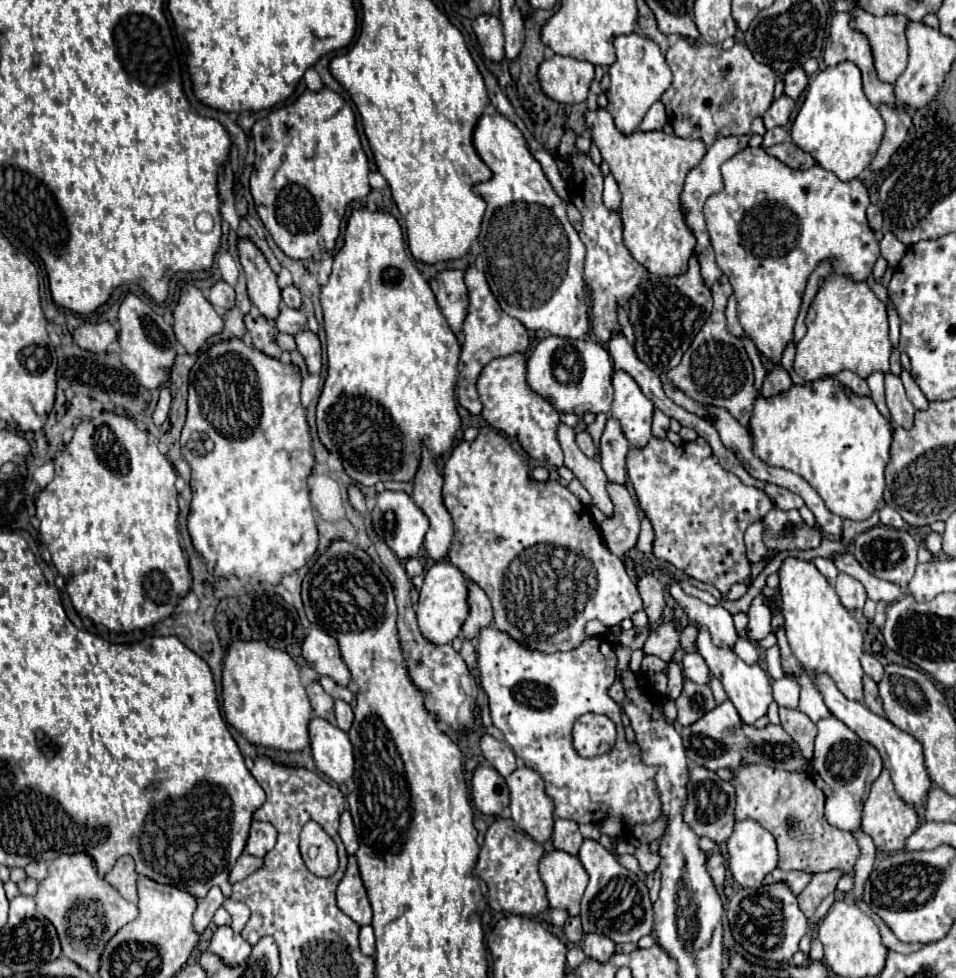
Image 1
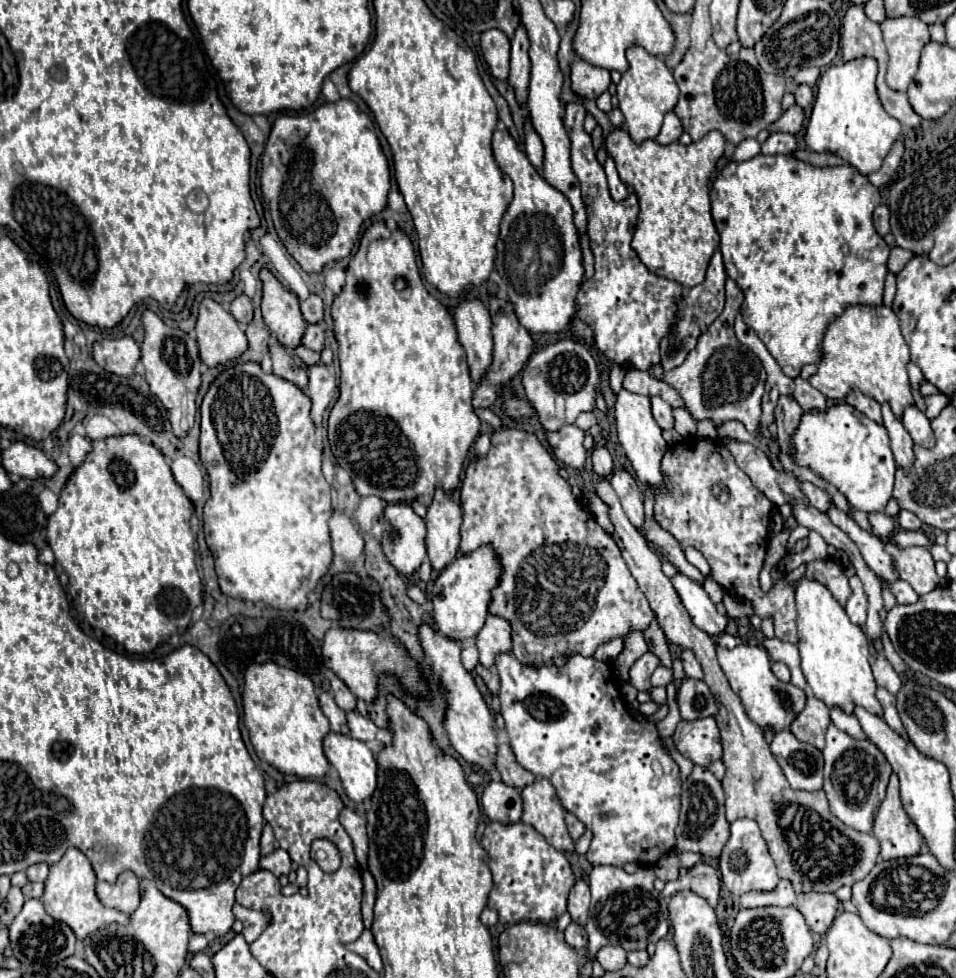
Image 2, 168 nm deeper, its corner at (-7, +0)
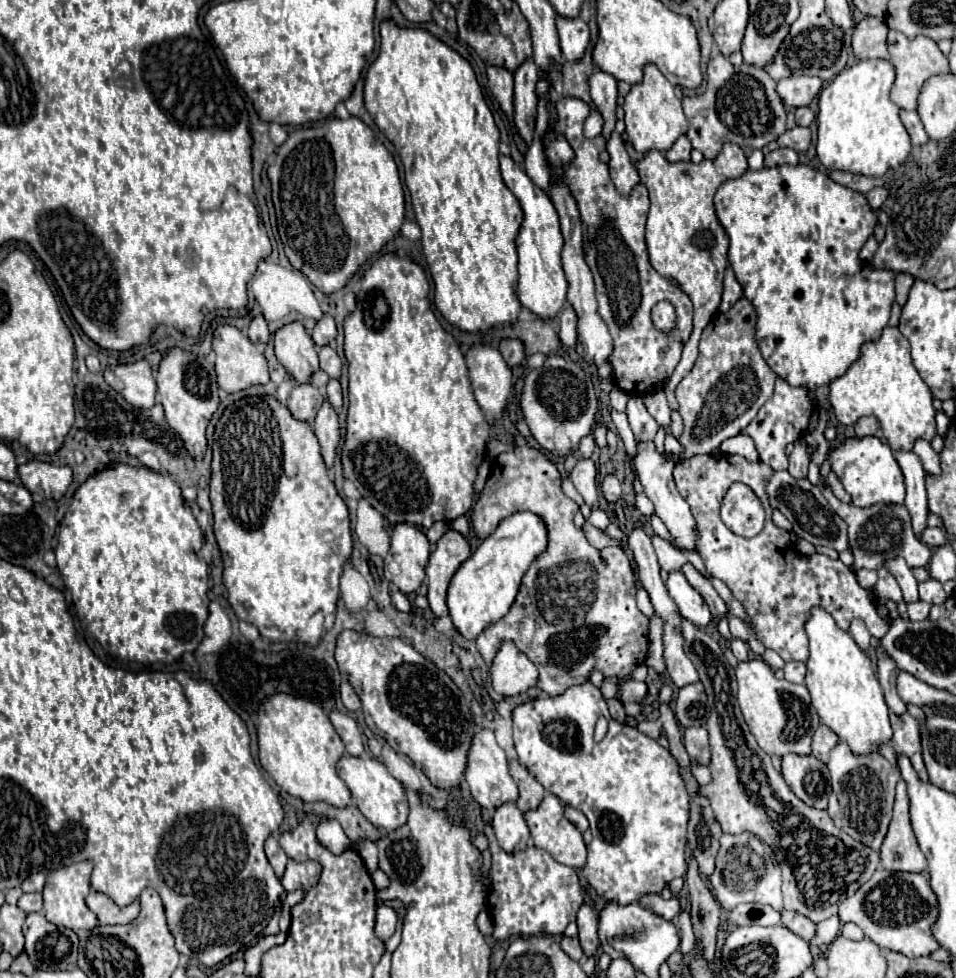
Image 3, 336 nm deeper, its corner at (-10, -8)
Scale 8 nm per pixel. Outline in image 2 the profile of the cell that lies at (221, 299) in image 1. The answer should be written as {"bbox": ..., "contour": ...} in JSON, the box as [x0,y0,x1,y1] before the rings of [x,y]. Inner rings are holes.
{"bbox":[230,294,252,324],"contour":[[[240,294],[240,296],[236,296],[232,302],[230,302],[230,314],[238,320],[238,322],[242,322],[242,324],[248,324],[250,320],[252,320],[252,302],[250,302],[250,298],[246,296],[246,294]]]}

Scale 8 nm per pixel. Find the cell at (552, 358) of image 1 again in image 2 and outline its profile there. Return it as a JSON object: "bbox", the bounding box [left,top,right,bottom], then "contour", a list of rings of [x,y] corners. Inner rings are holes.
{"bbox":[522,338,600,432],"contour":[[[574,338],[558,340],[530,356],[522,370],[522,384],[526,398],[538,412],[540,424],[554,432],[566,422],[574,422],[578,414],[594,410],[596,390],[600,388],[598,360],[592,356],[590,348]]]}

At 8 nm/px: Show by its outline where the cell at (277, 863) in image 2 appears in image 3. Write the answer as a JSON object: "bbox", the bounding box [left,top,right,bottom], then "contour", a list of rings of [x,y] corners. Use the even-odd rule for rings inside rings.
{"bbox":[281,860,319,892],"contour":[[[289,860],[285,876],[281,878],[281,884],[283,884],[285,892],[295,892],[299,888],[309,890],[317,882],[319,882],[319,876],[317,876],[317,870],[315,870],[315,862]]]}

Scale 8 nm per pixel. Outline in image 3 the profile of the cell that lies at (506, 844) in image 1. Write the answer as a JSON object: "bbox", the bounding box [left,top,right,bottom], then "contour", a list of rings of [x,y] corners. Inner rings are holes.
{"bbox":[485,824,583,940],"contour":[[[491,824],[485,826],[489,850],[493,856],[491,888],[487,896],[487,910],[493,922],[493,938],[507,940],[511,936],[535,936],[535,934],[563,934],[567,924],[575,920],[579,906],[583,904],[583,890],[577,872],[565,864],[559,864],[545,850],[529,844],[523,852],[507,854],[499,848]]]}

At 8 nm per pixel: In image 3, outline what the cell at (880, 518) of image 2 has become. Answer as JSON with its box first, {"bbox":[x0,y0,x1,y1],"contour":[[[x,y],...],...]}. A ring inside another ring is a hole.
{"bbox":[823,488,931,570],"contour":[[[823,488],[823,496],[831,504],[831,508],[847,522],[849,526],[849,548],[853,552],[855,564],[853,570],[869,568],[879,570],[883,566],[883,560],[891,556],[903,556],[911,568],[915,566],[927,566],[931,558],[931,548],[921,542],[913,528],[911,528],[911,514],[903,504],[875,504],[869,508],[859,508],[855,504],[843,504],[835,498],[831,488]]]}

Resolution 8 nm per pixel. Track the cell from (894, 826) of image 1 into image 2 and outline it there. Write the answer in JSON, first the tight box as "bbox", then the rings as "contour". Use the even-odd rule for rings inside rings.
{"bbox":[874,774,922,860],"contour":[[[896,774],[890,776],[886,798],[878,808],[874,822],[874,836],[880,842],[880,856],[884,860],[916,856],[922,848],[922,836],[920,832],[916,832],[916,826],[902,808]]]}

